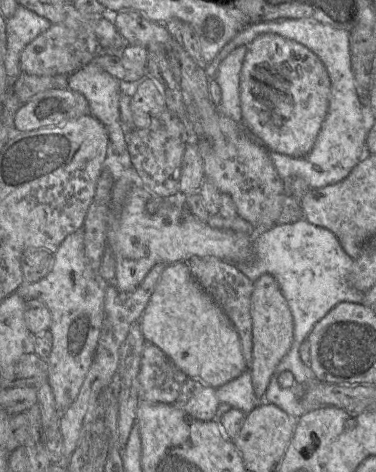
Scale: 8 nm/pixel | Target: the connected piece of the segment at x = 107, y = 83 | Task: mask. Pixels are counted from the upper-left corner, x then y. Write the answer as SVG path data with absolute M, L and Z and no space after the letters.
M91 62L68 76L67 87L84 95L90 115L106 128L111 151L127 151L127 135L120 123L121 82Z

